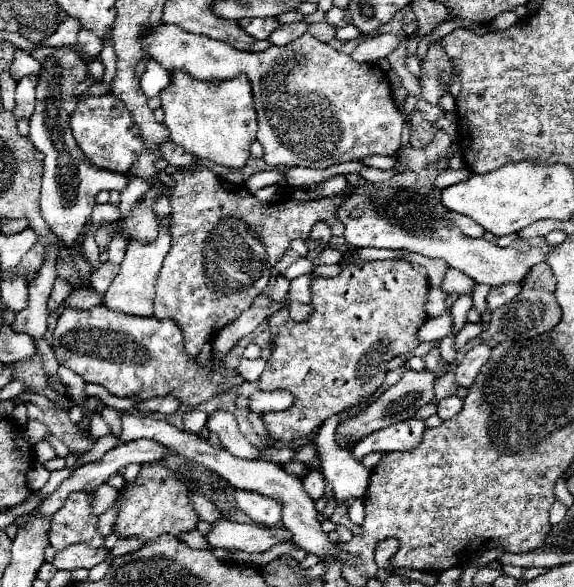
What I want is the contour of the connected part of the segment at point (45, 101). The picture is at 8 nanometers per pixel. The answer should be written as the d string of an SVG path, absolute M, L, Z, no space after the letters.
M43 63L41 71L41 83L37 85L37 107L31 117L31 131L29 139L33 145L45 153L45 173L43 173L43 185L41 185L41 215L51 227L51 231L57 235L57 239L63 243L63 247L75 247L81 245L83 227L91 217L95 203L95 197L103 189L125 189L129 179L125 175L117 175L111 171L101 171L95 167L89 167L85 163L85 155L77 147L69 117L65 115L65 109L61 107L61 81L59 81L59 69L51 63Z

